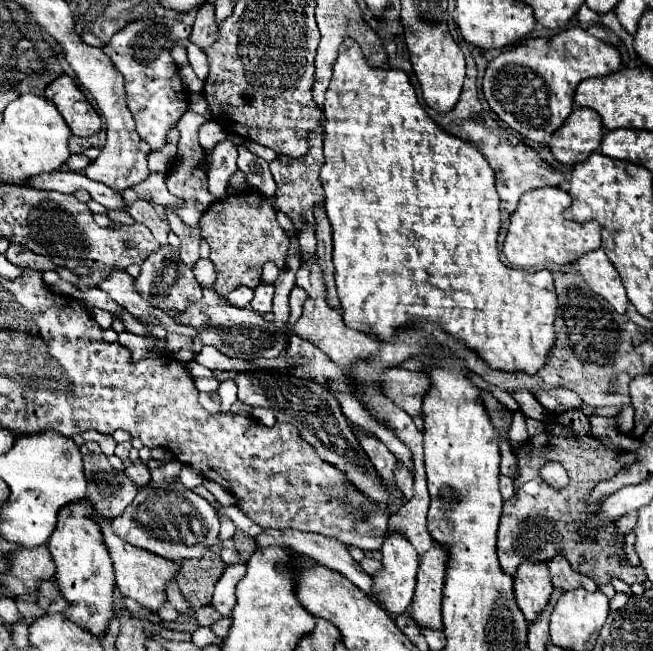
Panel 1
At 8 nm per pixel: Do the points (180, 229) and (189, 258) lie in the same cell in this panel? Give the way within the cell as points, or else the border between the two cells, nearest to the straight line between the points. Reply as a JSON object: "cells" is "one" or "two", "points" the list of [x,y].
{"cells":"one","points":[[189,244]]}

